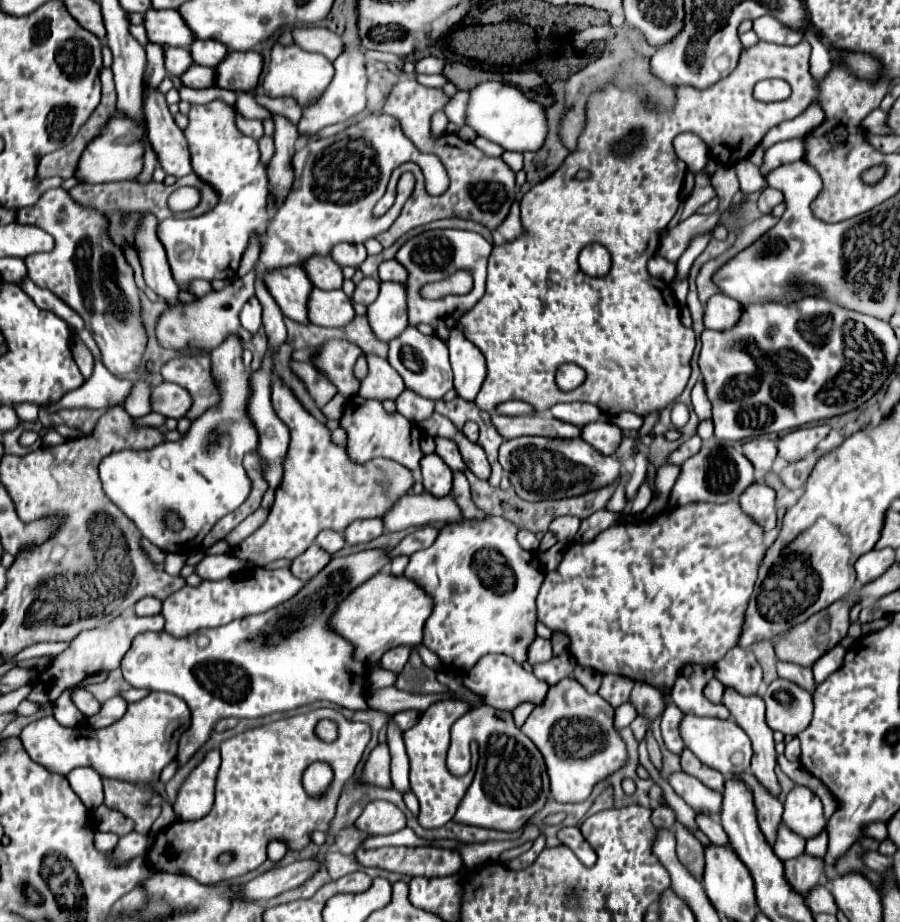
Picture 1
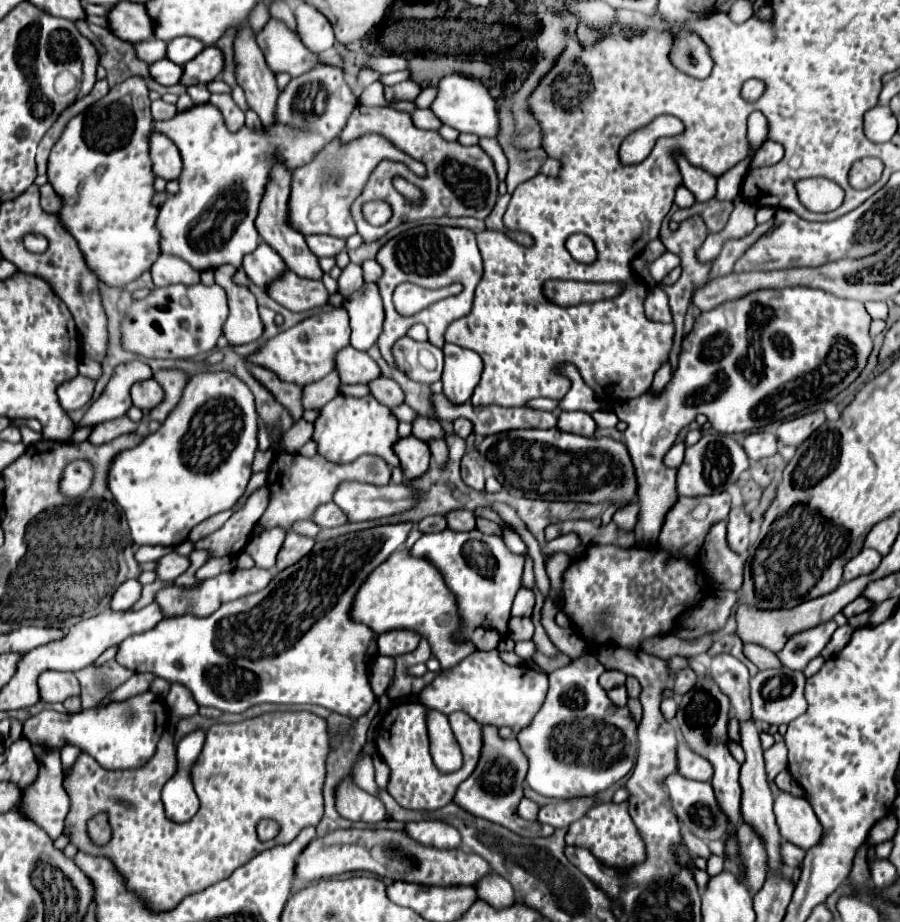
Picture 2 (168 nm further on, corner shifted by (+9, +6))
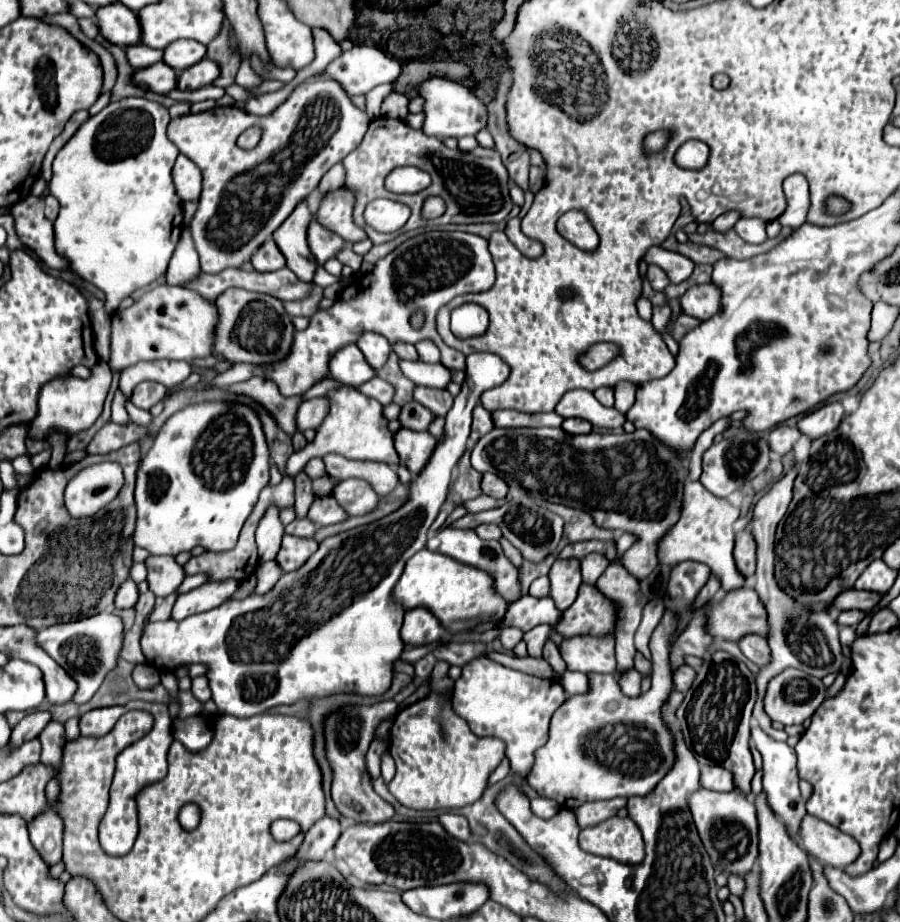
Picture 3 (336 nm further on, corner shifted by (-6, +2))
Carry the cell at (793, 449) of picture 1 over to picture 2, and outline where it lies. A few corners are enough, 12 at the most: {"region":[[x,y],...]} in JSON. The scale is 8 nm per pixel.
{"region":[[822,411],[784,421],[776,437],[800,445],[824,421]]}

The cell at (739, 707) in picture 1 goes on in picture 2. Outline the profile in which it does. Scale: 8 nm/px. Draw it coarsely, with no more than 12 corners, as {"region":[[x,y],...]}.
{"region":[[740,721],[742,819],[766,841],[770,871],[782,873],[774,795],[760,729]]}

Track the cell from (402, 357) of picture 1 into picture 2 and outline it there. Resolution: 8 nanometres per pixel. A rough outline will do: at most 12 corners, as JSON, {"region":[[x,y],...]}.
{"region":[[400,337],[396,367],[418,383],[442,375],[442,349]]}

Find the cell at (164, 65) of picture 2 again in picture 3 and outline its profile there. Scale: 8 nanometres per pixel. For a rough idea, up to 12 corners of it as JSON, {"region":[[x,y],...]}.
{"region":[[163,61],[137,69],[133,83],[165,95],[177,87],[177,73]]}

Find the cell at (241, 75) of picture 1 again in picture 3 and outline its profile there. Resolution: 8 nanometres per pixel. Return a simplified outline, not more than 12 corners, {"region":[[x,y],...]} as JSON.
{"region":[[203,59],[177,75],[177,89],[211,85],[217,63]]}

